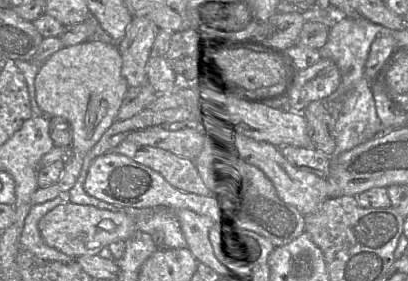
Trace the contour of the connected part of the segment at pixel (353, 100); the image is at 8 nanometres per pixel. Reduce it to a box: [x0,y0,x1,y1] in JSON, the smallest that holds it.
[319,16,386,157]

